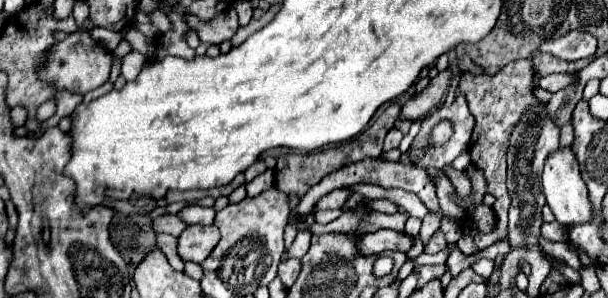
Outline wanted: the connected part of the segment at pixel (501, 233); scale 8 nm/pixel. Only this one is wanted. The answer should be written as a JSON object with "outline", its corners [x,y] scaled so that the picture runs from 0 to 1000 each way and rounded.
{"outline":[[[857,198],[857,205],[844,205],[834,225],[827,225],[817,252],[775,252],[775,245],[762,245],[755,299],[765,312],[768,346],[775,379],[781,386],[781,440],[775,460],[775,540],[778,554],[791,560],[798,574],[798,601],[804,614],[804,648],[817,661],[811,708],[817,715],[817,755],[811,768],[811,782],[788,782],[781,789],[781,815],[788,836],[798,836],[804,822],[811,822],[817,802],[831,802],[834,795],[834,708],[840,688],[840,661],[834,648],[831,628],[831,587],[834,587],[834,480],[837,480],[837,453],[850,413],[850,399],[860,386],[863,366],[870,366],[873,352],[887,346],[877,326],[877,211],[873,198]]]}

